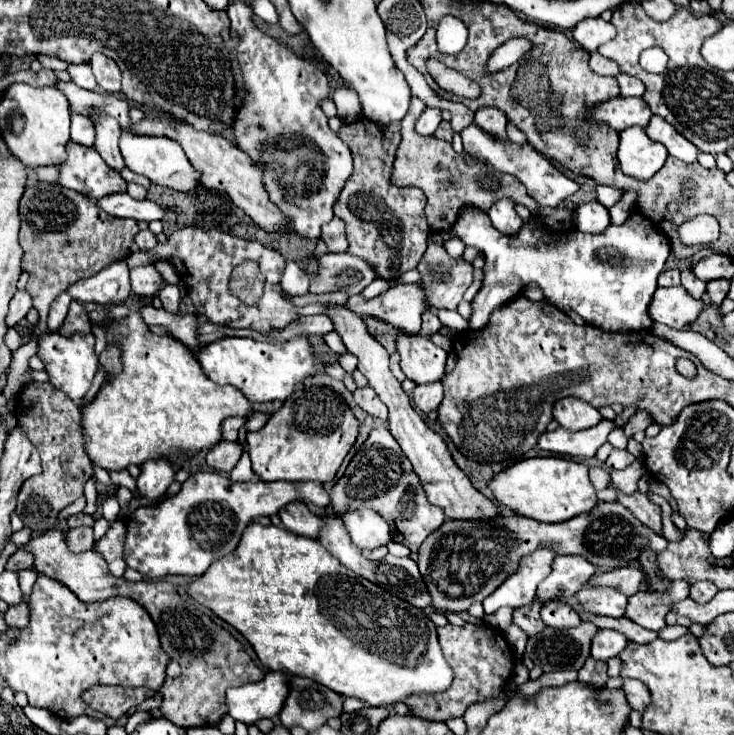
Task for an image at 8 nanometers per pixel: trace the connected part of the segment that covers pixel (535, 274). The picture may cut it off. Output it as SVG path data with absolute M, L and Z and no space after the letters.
M470 207L470 211L462 211L462 219L458 219L452 231L466 245L478 247L480 253L486 257L482 289L472 301L472 317L470 317L472 329L486 327L490 313L498 309L500 303L508 303L510 299L514 299L528 283L536 283L542 289L544 297L560 311L576 311L588 325L594 325L602 331L630 333L630 331L646 331L652 327L648 305L656 291L656 279L670 255L670 241L664 233L658 231L658 227L652 225L652 221L648 221L648 217L642 217L640 213L632 213L632 217L628 217L626 223L618 227L610 225L604 233L598 235L572 231L568 233L568 237L554 239L554 235L548 233L538 221L528 221L518 235L512 237L502 235L498 229L492 227L486 213L474 211Z

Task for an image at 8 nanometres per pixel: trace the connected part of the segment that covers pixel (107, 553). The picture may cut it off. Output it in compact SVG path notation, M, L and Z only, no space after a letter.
M114 521L108 533L96 541L94 549L104 557L108 563L108 569L114 577L122 577L126 563L122 559L122 547L124 547L124 537L126 537L126 525L124 521Z

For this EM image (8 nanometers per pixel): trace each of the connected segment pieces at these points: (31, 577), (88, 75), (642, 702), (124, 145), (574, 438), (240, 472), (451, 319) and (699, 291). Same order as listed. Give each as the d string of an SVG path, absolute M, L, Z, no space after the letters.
M24 569L24 571L20 571L20 573L18 573L18 577L20 577L22 599L24 599L26 603L30 603L30 593L32 593L32 585L34 585L34 581L36 581L38 573L36 573L34 569Z
M72 65L68 67L68 73L72 75L72 81L78 85L78 87L84 87L84 89L96 89L96 79L90 71L90 65Z
M624 679L624 687L622 689L624 689L624 693L626 693L628 703L630 703L632 709L636 709L636 711L642 713L646 709L646 705L650 703L650 691L640 681L636 681L636 679Z
M122 131L120 137L120 153L130 171L148 177L152 183L174 189L174 191L194 191L200 185L200 173L194 171L190 161L186 159L182 147L168 137L152 137L152 135L132 135Z
M602 419L598 425L584 431L568 431L558 427L554 431L546 431L538 439L538 447L558 455L570 457L594 457L596 451L608 441L608 435L616 429L616 423L610 419Z
M247 442L244 443L244 450L238 465L232 469L230 473L230 479L232 481L246 481L252 477L252 467L250 467L249 447Z
M434 311L438 315L438 319L442 321L444 327L450 327L450 329L456 329L456 331L464 331L468 329L468 321L458 313L458 311Z
M690 269L682 271L682 287L694 297L694 299L702 299L704 291L706 291L706 283L702 283L700 279L694 279L694 273Z

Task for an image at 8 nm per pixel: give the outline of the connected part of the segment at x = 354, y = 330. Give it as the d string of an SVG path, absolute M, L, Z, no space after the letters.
M330 305L326 315L334 323L334 331L342 337L344 347L358 357L358 369L366 375L368 385L376 391L380 401L388 407L388 423L390 423L390 433L396 439L396 443L402 447L404 455L412 463L412 471L420 477L422 489L428 497L428 501L440 509L444 509L446 519L462 519L462 521L480 521L480 519L494 519L500 515L500 509L494 501L486 499L478 489L472 487L470 479L466 473L454 463L444 439L428 429L424 419L412 409L408 395L402 391L400 381L392 375L388 367L388 353L386 349L368 333L366 323L352 313L346 307L336 307Z

